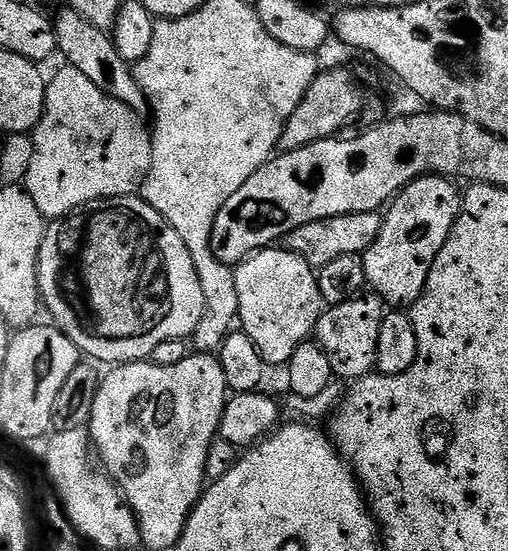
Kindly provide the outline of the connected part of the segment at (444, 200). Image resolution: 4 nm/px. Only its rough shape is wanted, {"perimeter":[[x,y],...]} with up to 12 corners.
{"perimeter":[[444,176],[408,183],[362,256],[388,308],[423,296],[463,207]]}

